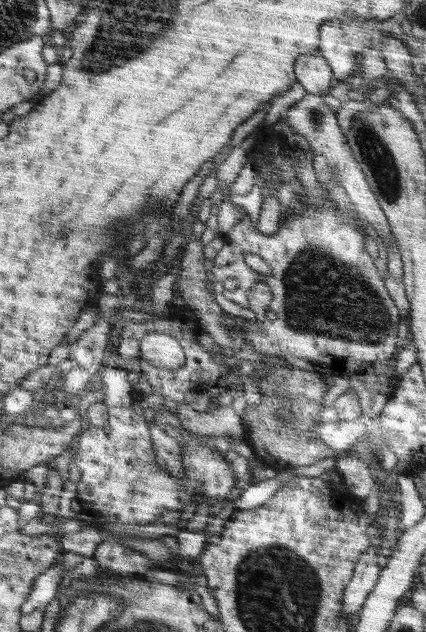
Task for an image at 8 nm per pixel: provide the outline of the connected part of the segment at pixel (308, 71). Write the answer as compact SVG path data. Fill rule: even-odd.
M319 50L299 56L294 72L306 92L319 94L321 97L330 94L329 87L333 81L332 69Z

